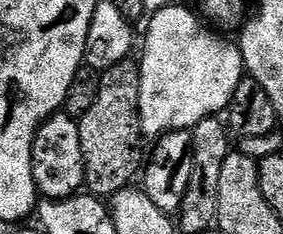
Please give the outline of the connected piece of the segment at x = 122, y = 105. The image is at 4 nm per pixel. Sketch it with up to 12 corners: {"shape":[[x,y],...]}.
{"shape":[[141,68],[102,70],[79,115],[85,187],[112,197],[143,167]]}

